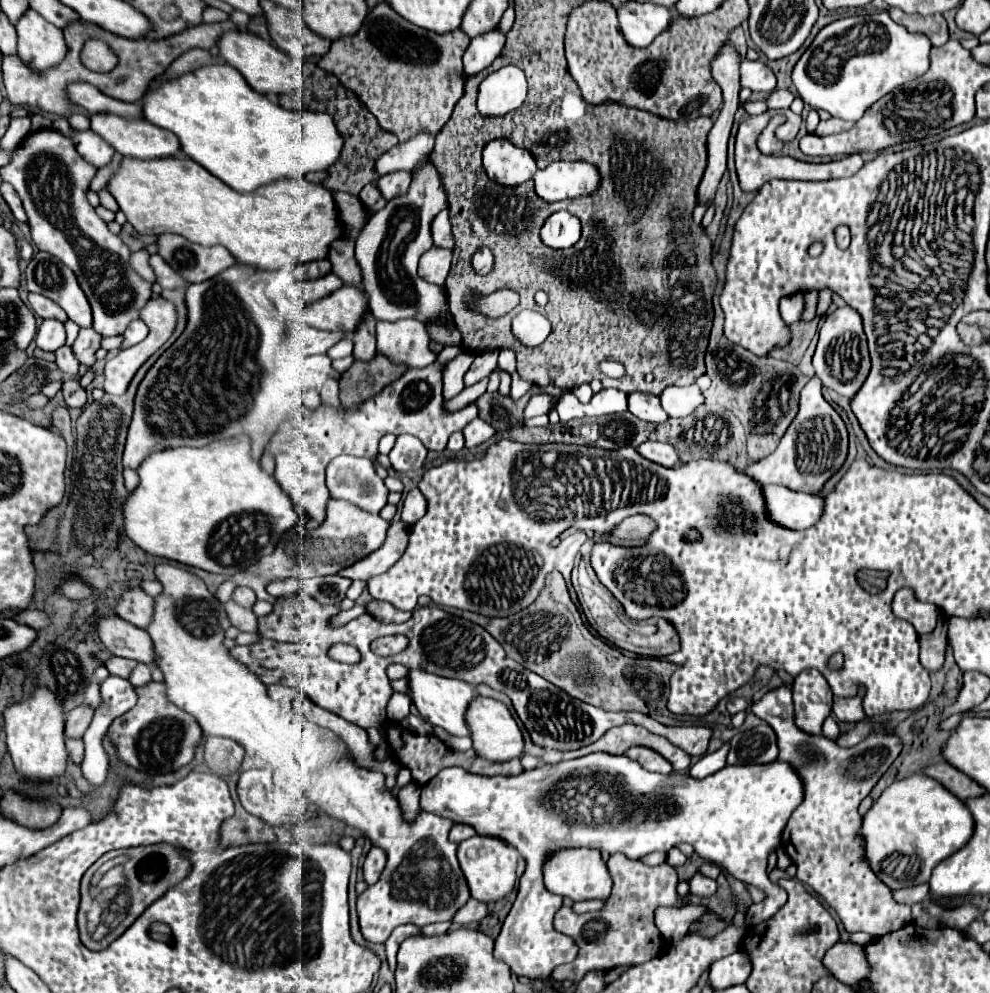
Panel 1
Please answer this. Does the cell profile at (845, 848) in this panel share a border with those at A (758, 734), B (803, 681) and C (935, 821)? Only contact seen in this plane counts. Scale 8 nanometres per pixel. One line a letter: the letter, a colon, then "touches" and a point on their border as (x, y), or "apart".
A: touches (776, 737)
B: touches (793, 716)
C: touches (867, 861)

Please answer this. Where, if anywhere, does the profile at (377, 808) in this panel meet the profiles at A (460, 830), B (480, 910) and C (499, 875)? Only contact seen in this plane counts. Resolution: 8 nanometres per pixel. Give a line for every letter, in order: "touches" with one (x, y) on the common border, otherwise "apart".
A: touches (449, 833)
B: touches (460, 908)
C: touches (462, 871)

